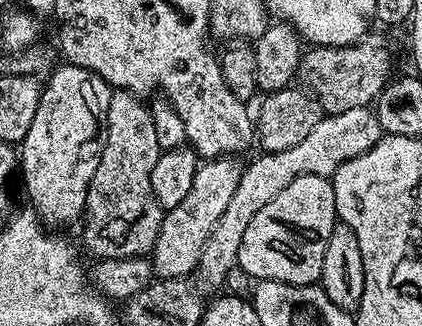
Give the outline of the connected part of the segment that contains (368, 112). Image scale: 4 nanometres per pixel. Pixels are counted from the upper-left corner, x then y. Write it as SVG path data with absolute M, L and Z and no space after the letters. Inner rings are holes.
M354 107L339 115L323 115L305 136L303 143L285 151L262 152L261 157L255 158L250 165L246 164L241 171L239 187L235 187L235 195L231 195L231 203L227 203L227 211L219 215L219 223L215 223L207 243L203 243L195 270L196 280L209 289L217 289L224 283L225 276L237 265L239 243L243 243L243 231L247 231L247 223L251 223L251 219L255 219L255 215L263 211L263 207L267 207L267 203L271 203L271 199L275 199L275 195L279 195L287 183L305 173L332 178L340 165L375 147L381 136L383 134L376 112L372 108Z

